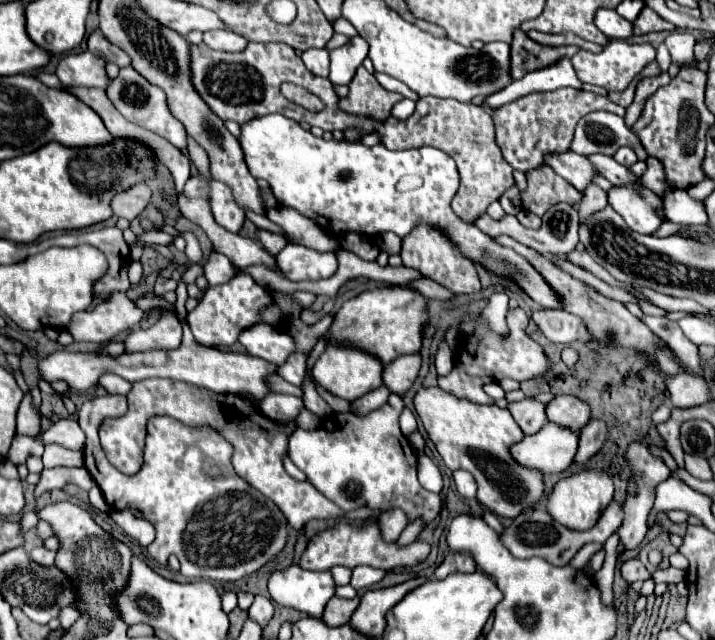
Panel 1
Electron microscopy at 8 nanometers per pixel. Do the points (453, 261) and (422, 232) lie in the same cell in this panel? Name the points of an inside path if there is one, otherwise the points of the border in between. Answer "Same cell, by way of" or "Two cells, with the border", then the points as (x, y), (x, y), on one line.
Same cell, by way of (439, 246)

